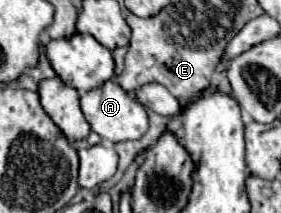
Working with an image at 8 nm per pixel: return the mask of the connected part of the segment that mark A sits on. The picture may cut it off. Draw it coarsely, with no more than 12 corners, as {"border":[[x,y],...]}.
{"border":[[106,81],[80,99],[92,131],[110,143],[140,139],[146,109]]}

